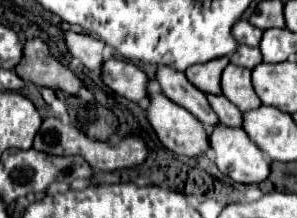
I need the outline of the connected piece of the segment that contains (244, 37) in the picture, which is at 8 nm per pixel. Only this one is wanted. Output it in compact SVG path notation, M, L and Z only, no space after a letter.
M238 20L232 26L232 36L238 40L238 44L246 44L246 46L258 46L258 40L262 38L262 30L254 28L250 22L246 20Z

